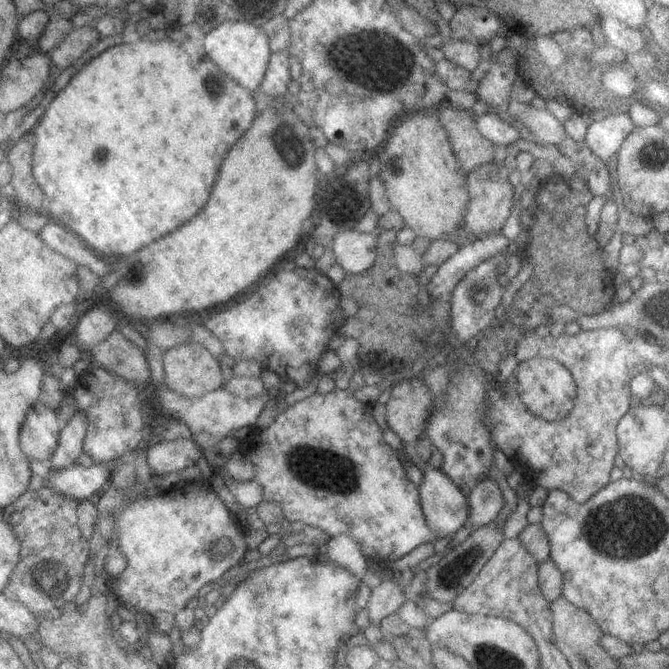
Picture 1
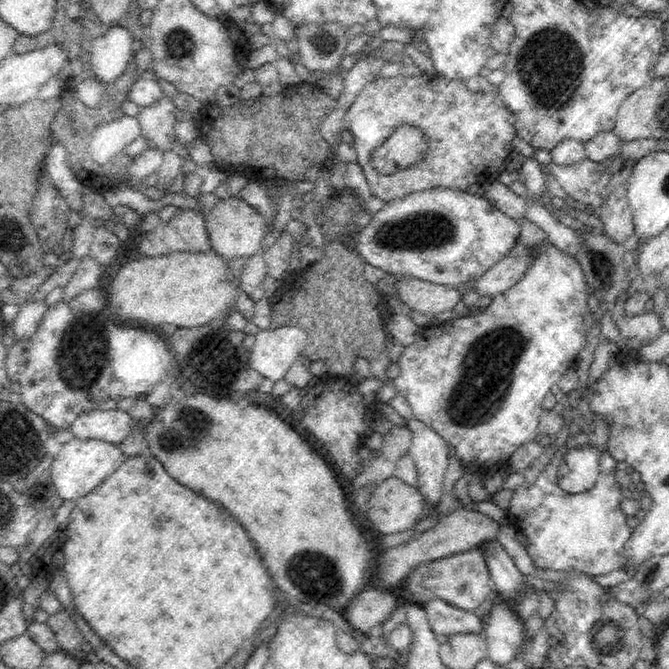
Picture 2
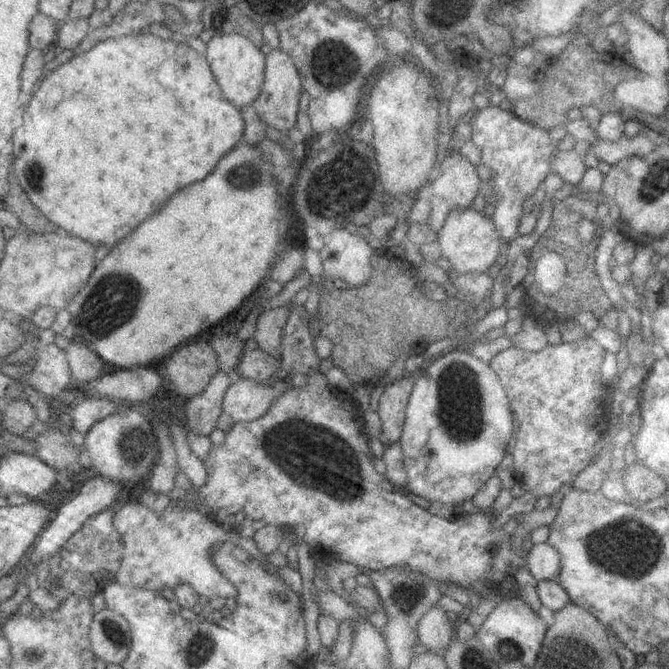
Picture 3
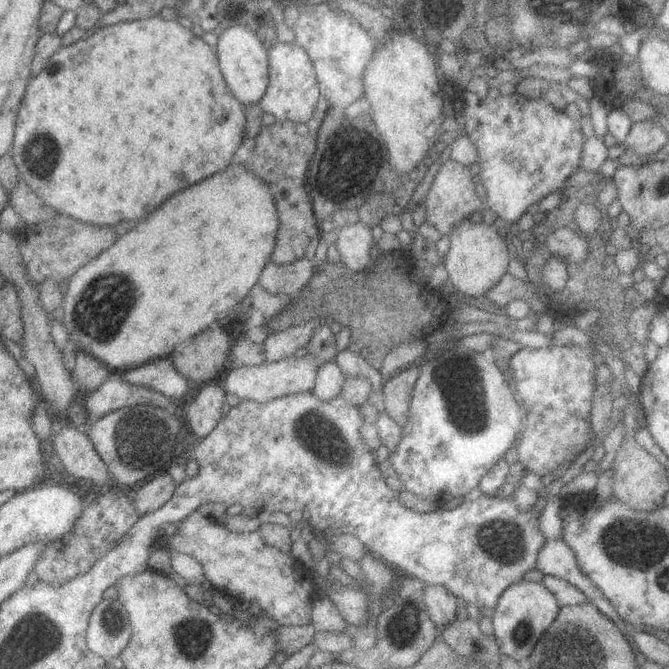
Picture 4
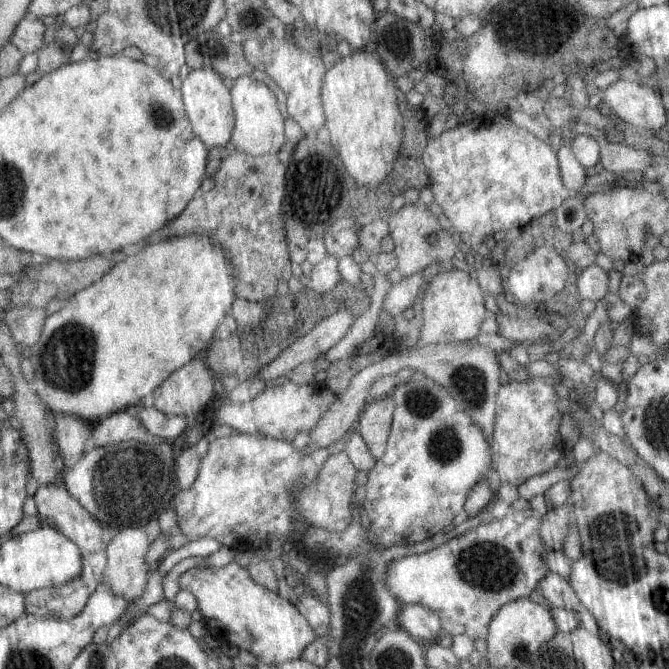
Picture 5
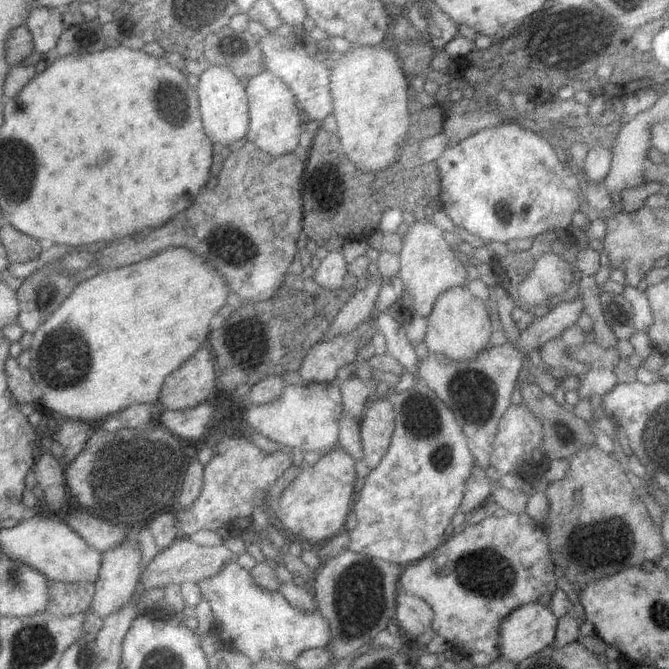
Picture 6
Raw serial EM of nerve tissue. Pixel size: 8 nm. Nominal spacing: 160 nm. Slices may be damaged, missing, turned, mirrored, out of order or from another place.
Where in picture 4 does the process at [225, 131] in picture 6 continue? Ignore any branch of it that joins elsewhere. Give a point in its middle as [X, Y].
[244, 59]

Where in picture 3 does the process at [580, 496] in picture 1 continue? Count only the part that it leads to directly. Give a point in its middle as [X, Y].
[559, 400]

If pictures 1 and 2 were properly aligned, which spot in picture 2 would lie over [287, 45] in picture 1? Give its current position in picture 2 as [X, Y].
[67, 415]

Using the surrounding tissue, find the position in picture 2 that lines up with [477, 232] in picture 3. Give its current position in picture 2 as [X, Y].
[247, 223]

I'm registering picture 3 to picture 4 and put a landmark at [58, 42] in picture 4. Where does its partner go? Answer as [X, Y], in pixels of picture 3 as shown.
[47, 54]

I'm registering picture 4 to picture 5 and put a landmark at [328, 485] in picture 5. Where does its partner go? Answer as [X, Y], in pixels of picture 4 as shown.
[344, 453]

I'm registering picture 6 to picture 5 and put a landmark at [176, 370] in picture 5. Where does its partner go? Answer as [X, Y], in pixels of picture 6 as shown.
[186, 364]

